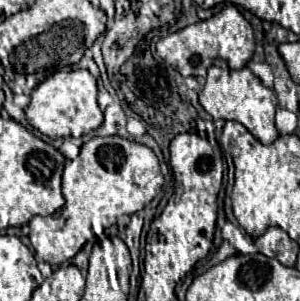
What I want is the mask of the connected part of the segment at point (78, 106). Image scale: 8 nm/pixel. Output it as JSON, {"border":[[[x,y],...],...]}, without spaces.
{"border":[[[57,70],[33,90],[25,114],[29,124],[49,138],[85,136],[91,130],[97,130],[103,122],[103,112],[97,104],[97,80],[89,70]]]}

